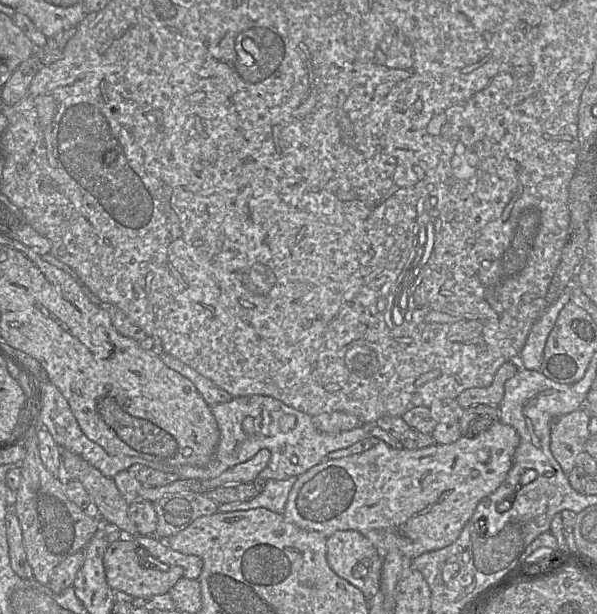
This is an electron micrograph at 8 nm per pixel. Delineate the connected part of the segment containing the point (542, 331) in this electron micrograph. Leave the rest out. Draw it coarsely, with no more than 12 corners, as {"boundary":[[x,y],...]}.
{"boundary":[[565,290],[531,328],[520,352],[526,369],[541,371],[547,338],[569,301]]}

